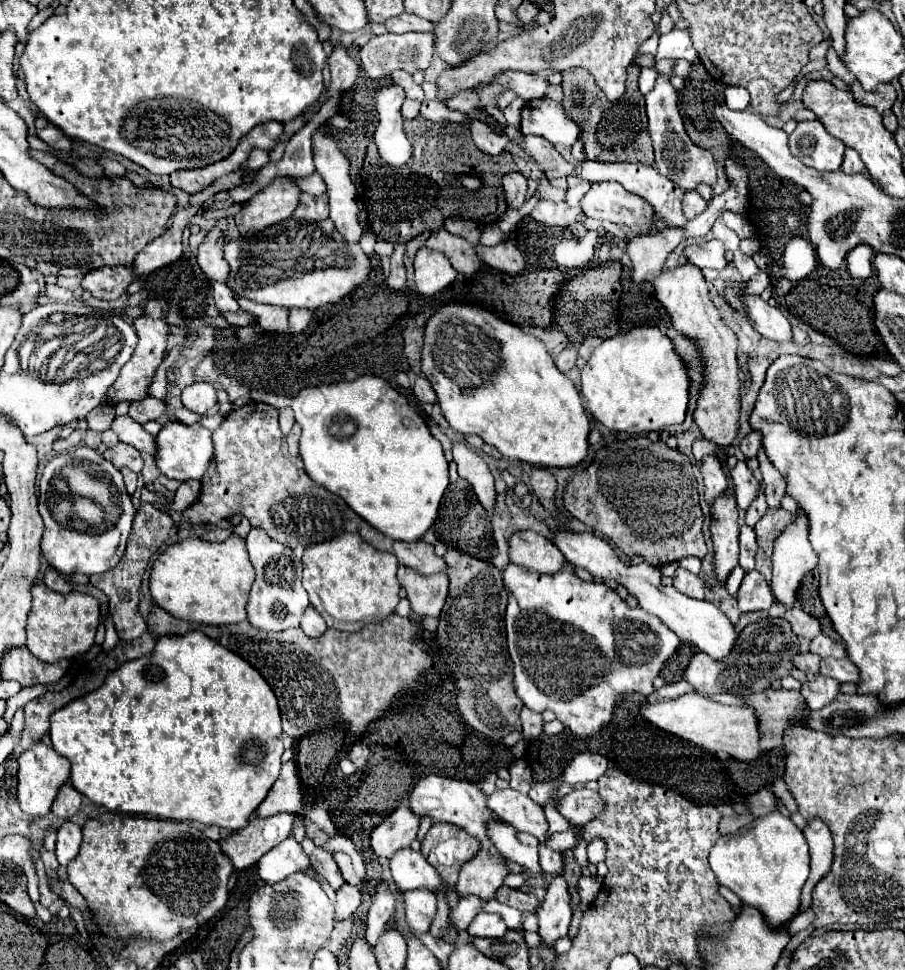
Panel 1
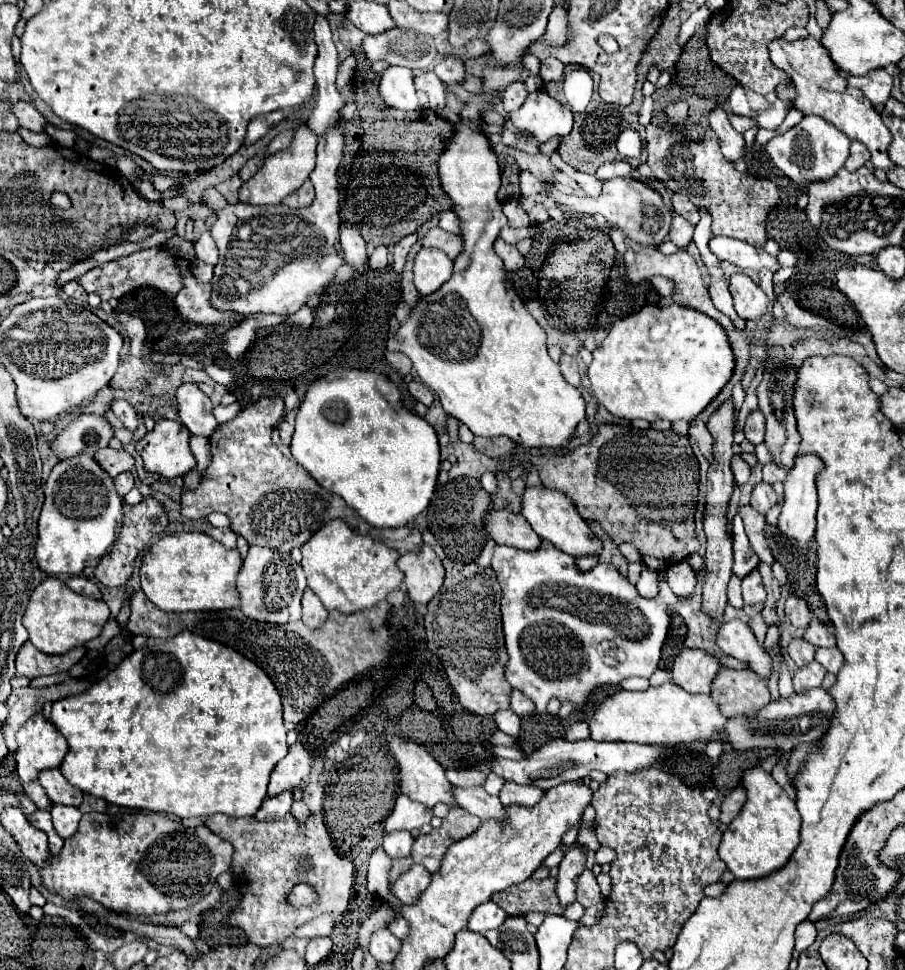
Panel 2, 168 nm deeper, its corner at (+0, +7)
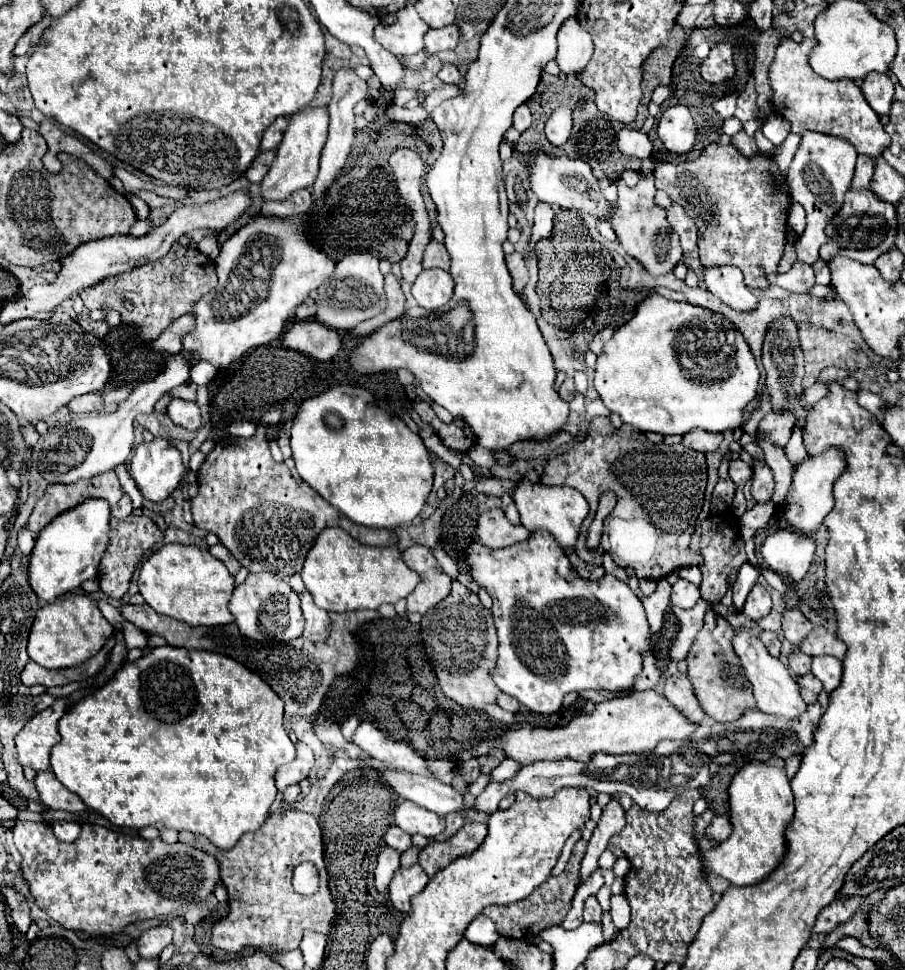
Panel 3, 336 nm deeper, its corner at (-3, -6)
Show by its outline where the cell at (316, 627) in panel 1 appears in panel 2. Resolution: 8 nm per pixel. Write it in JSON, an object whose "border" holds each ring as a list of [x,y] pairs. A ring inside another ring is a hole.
{"border":[[[304,590],[304,596],[302,596],[302,608],[304,608],[304,614],[302,614],[302,622],[308,626],[308,628],[320,628],[326,618],[328,618],[328,612],[326,608],[322,606],[322,602],[316,598],[316,594],[312,590]]]}

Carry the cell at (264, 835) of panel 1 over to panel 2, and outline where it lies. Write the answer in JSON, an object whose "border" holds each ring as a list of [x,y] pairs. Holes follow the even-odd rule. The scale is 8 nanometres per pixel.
{"border":[[[284,790],[284,794],[278,794],[276,798],[266,798],[256,818],[258,820],[278,820],[290,812],[290,806],[292,806],[292,792]]]}

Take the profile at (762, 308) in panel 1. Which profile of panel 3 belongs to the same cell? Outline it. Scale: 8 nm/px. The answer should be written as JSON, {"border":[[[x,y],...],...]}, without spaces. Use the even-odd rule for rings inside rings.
{"border":[[[703,267],[707,289],[725,305],[735,309],[737,313],[751,313],[757,307],[757,297],[745,285],[743,273],[737,267]]]}

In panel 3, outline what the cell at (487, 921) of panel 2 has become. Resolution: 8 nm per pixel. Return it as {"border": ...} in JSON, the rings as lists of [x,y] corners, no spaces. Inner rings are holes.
{"border":[[[479,915],[475,921],[471,921],[471,925],[467,927],[465,931],[465,937],[475,943],[475,945],[483,945],[483,947],[491,947],[497,939],[499,939],[499,933],[497,933],[497,927],[495,923],[485,917],[485,915]]]}

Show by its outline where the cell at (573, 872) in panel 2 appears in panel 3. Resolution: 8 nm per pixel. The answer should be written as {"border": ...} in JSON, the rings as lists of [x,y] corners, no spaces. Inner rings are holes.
{"border":[[[611,799],[609,805],[603,809],[603,815],[601,815],[601,819],[599,819],[595,831],[593,831],[593,837],[587,843],[587,851],[581,859],[581,869],[579,869],[581,883],[585,883],[591,877],[591,873],[599,867],[599,863],[597,863],[599,855],[607,849],[609,839],[615,833],[619,833],[619,829],[623,825],[625,825],[625,811],[617,801]]]}

